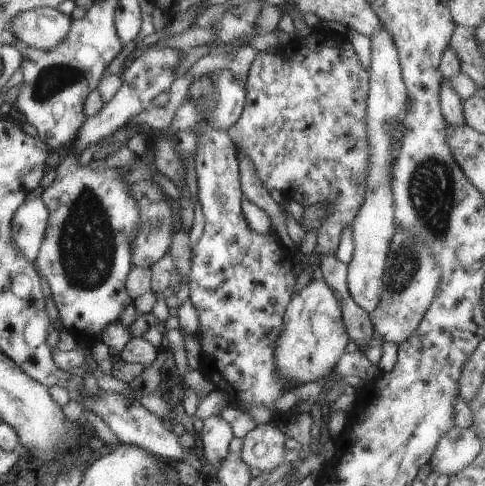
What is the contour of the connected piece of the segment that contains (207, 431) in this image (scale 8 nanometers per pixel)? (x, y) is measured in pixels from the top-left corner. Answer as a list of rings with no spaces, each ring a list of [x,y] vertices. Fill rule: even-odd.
[[[214,415],[204,420],[201,433],[206,461],[209,461],[217,470],[221,462],[232,457],[228,451],[228,445],[234,437],[232,427],[224,418]]]

